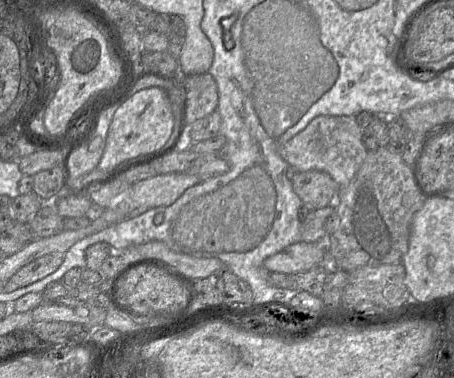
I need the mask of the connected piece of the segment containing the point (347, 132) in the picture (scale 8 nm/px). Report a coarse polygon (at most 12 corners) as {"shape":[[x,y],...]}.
{"shape":[[318,116],[280,146],[294,172],[349,185],[368,153],[354,116]]}

